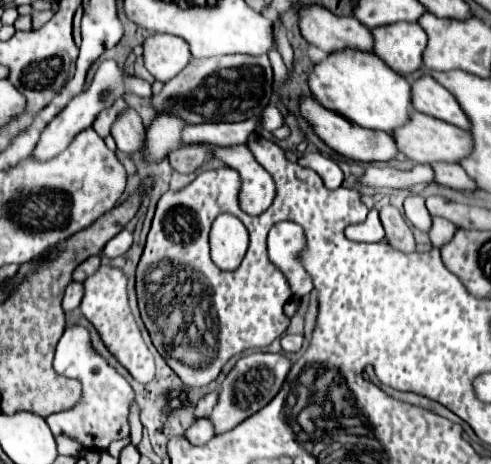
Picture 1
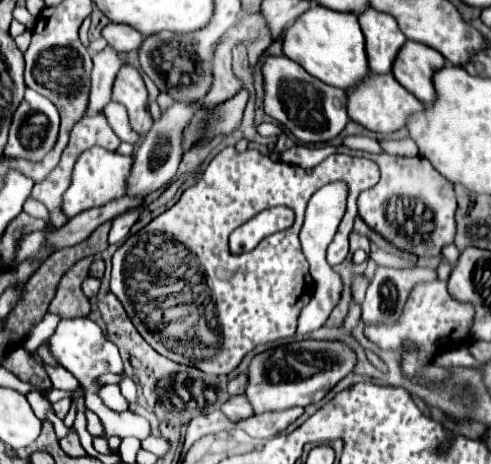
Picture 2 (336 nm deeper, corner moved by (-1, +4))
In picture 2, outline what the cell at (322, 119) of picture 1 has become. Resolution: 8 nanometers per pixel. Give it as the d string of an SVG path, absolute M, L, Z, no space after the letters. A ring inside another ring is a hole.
M269 56L265 60L263 88L265 88L265 100L263 100L265 114L269 114L287 130L291 130L293 136L297 136L301 142L317 144L333 140L349 122L345 110L345 90L321 82L287 56Z

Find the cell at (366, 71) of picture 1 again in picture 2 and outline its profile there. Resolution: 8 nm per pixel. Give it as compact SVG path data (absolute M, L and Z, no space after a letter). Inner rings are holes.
M321 4L311 6L301 18L297 18L283 38L283 54L301 64L309 74L317 76L329 86L347 90L365 74L369 74L365 56L365 38L353 12L335 12Z

